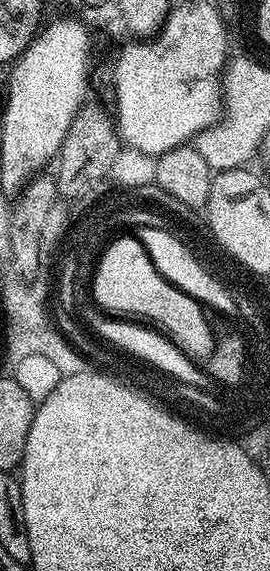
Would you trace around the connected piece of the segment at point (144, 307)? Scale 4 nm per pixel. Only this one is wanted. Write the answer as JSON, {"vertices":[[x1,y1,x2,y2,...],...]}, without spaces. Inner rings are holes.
{"vertices":[[138,240,135,244,119,244,112,248,110,255,106,255,106,263,103,264,103,272,97,273,97,281,94,282,92,290,93,301,102,311,112,312,117,316,135,316,138,314,138,319,150,318,150,323,156,324,168,339,174,343,180,350,180,353,186,358,201,358,208,360,213,354,215,345,215,335,209,327,209,318,206,307,198,302,195,298,188,295,187,292,181,291,175,284,168,282,157,270,155,264,152,263,151,256,145,250,142,241]]}

